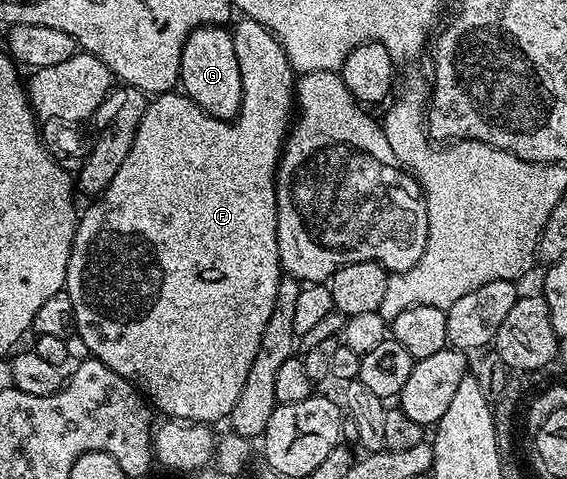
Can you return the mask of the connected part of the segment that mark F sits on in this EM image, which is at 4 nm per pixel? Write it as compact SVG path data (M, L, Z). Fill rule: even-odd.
M241 17L236 20L236 23L237 27L232 28L233 44L235 45L235 57L239 61L239 73L243 81L243 101L236 118L231 120L216 119L208 115L198 103L191 101L188 95L178 93L176 90L166 91L164 95L156 96L145 108L143 121L139 121L137 136L127 153L127 157L123 157L123 165L119 165L119 173L115 173L115 177L111 177L111 185L107 185L107 189L90 202L93 204L86 211L84 208L80 212L77 220L77 232L71 245L71 257L67 261L67 277L63 288L71 297L73 327L79 337L83 339L84 344L87 345L92 358L103 361L103 365L107 365L115 373L119 373L124 379L128 379L130 383L136 385L140 394L144 395L146 400L158 412L160 412L159 410L162 411L162 416L171 419L185 419L189 423L203 423L206 425L217 425L220 419L221 422L228 420L235 401L239 401L239 393L243 393L243 385L247 381L247 369L251 369L251 361L255 361L255 353L259 353L259 337L263 337L263 328L267 325L267 317L271 317L271 309L275 305L275 293L279 289L279 281L283 278L281 258L279 257L279 241L277 240L277 162L281 160L283 140L289 134L291 120L295 115L295 72L293 66L289 63L289 58L285 56L283 45L267 28L259 25L259 21Z

